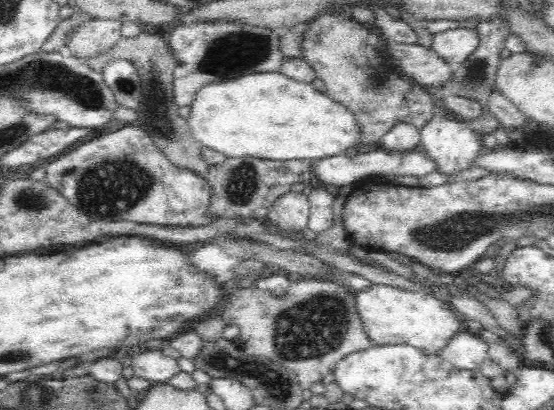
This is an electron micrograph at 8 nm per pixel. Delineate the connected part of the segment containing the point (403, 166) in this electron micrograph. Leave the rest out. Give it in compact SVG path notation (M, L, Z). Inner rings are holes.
M380 148L372 149L368 152L360 152L350 158L345 153L338 154L313 163L313 175L319 183L331 189L340 188L348 183L354 183L364 176L372 176L372 173L385 173L385 175L415 175L424 177L426 173L434 171L436 166L426 154L420 149L406 153L391 154Z

